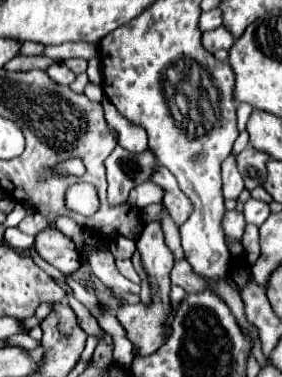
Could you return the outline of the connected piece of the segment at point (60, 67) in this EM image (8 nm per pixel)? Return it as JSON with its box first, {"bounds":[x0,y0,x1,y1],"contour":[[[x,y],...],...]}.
{"bounds":[47,64,75,86],"contour":[[[53,64],[53,66],[49,66],[47,74],[59,86],[71,86],[71,82],[75,80],[75,74],[65,64]]]}

